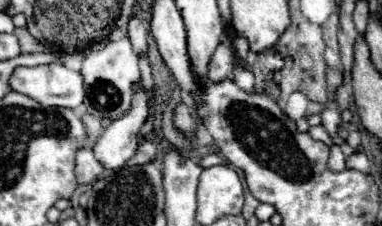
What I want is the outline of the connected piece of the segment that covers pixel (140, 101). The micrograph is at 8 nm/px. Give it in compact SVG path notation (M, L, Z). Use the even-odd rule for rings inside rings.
M133 84L133 92L135 92L135 96L133 96L133 104L131 104L129 112L127 112L125 116L121 116L119 120L111 122L111 124L105 128L103 136L97 140L95 148L93 148L97 160L99 160L107 170L119 170L129 158L133 158L133 154L137 152L137 134L139 134L139 128L141 128L141 126L145 124L145 120L151 116L151 104L153 104L153 108L157 106L157 92L155 92L155 88L153 88L153 90L147 90L147 88L143 88L141 84Z

